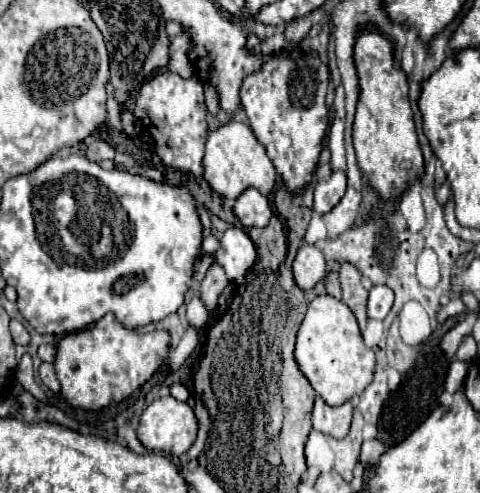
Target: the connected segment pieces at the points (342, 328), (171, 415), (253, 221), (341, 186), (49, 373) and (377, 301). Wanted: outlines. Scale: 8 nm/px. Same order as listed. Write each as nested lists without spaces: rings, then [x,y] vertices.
[[[318,295],[308,305],[306,317],[298,329],[294,355],[300,371],[328,405],[346,403],[354,393],[364,391],[374,375],[374,351],[364,345],[354,313],[346,303],[330,295]]]
[[[168,395],[168,397],[154,399],[144,409],[140,423],[138,423],[138,441],[150,451],[160,451],[160,453],[166,453],[172,457],[180,457],[196,441],[196,431],[198,431],[198,423],[196,423],[196,417],[194,417],[194,411],[190,409],[190,405],[176,401],[174,397]]]
[[[254,187],[246,189],[234,203],[234,215],[244,227],[266,227],[272,217],[270,199],[260,195]]]
[[[334,171],[328,181],[318,181],[314,185],[314,211],[318,215],[328,213],[346,193],[346,173]]]
[[[42,363],[42,365],[40,365],[40,379],[42,379],[42,383],[44,383],[50,391],[60,393],[60,383],[58,383],[58,378],[56,377],[56,373],[54,373],[54,365]]]
[[[378,285],[370,289],[370,297],[368,297],[368,317],[370,319],[384,319],[392,307],[394,301],[394,293],[392,289],[388,289],[386,285]]]

